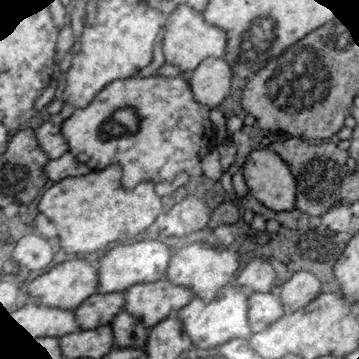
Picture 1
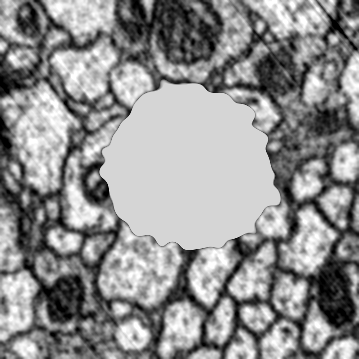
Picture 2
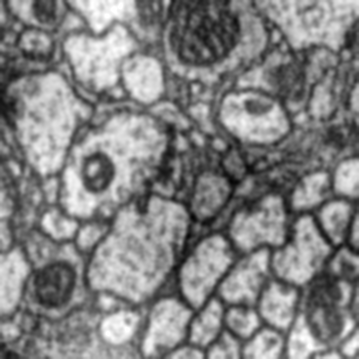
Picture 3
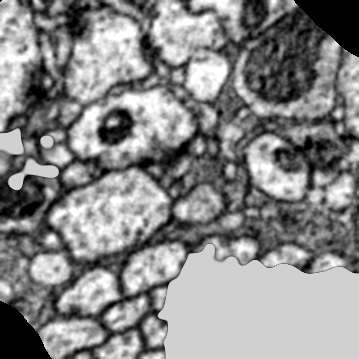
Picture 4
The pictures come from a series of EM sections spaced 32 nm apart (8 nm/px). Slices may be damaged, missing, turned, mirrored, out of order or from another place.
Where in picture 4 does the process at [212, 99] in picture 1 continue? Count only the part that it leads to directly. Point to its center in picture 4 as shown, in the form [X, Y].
[208, 71]

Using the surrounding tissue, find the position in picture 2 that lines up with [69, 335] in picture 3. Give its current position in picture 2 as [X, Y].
[86, 346]

